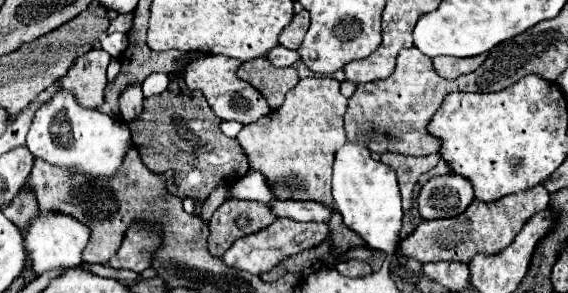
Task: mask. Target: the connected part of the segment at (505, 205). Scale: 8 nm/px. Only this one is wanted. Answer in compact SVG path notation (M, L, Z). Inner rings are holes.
M541 184L534 190L518 192L512 196L504 196L502 200L496 200L492 204L474 200L466 212L454 216L454 218L442 218L442 220L424 220L412 236L400 242L400 250L406 256L412 256L420 262L440 262L440 260L454 260L454 262L468 262L470 256L476 252L496 254L502 248L510 246L514 236L520 232L522 224L526 220L547 208L550 202L550 194Z

